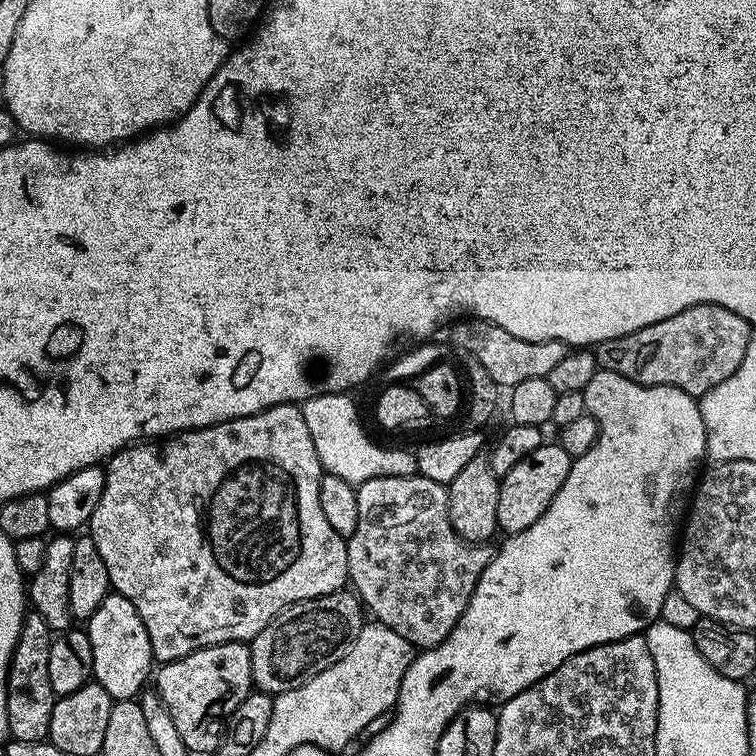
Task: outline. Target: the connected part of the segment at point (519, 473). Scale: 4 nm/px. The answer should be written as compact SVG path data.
M546 442L526 454L518 466L510 469L510 474L500 477L500 493L498 494L498 522L497 529L501 533L513 536L538 522L542 514L546 514L546 506L554 502L554 494L562 490L562 482L572 469L573 457L562 450L559 442Z

